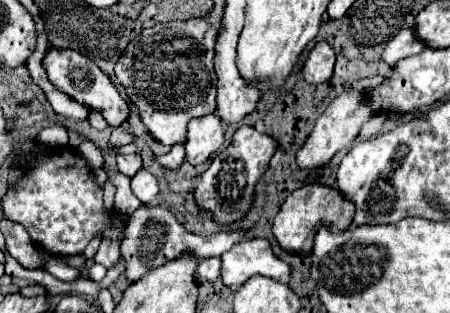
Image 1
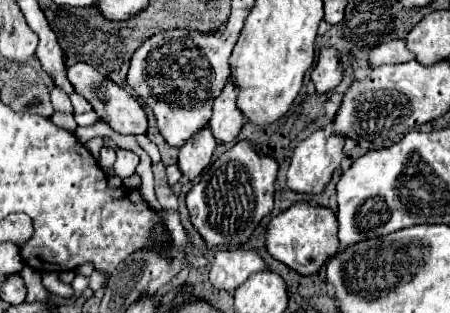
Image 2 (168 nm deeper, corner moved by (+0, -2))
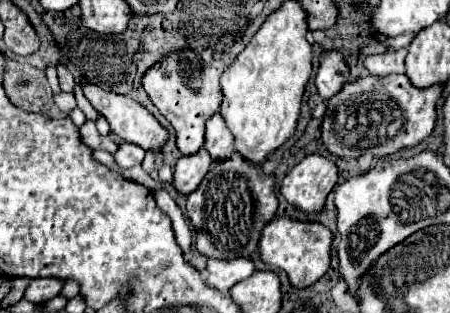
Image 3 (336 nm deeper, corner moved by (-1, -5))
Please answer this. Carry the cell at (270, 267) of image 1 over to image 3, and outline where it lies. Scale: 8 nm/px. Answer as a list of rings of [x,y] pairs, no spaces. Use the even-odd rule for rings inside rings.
[[[233,259],[233,261],[207,261],[207,285],[219,289],[221,293],[227,293],[235,283],[247,279],[253,275],[255,265],[249,259]]]

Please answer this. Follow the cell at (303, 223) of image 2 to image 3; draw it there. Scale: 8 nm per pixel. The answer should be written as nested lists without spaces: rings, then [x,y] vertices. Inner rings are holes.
[[[275,217],[261,231],[259,255],[263,263],[283,269],[287,273],[289,283],[295,289],[305,289],[327,273],[329,257],[331,257],[331,241],[333,241],[331,231],[323,227],[321,223],[293,221],[289,217]]]

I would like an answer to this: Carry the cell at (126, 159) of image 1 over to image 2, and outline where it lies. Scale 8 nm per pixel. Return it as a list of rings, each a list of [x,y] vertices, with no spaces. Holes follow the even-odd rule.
[[[118,150],[118,156],[116,156],[116,162],[114,162],[114,174],[120,176],[122,180],[124,178],[130,178],[138,166],[140,158],[130,152],[130,150]]]

